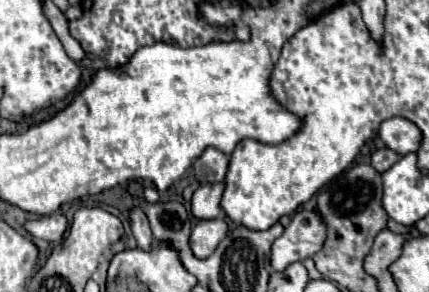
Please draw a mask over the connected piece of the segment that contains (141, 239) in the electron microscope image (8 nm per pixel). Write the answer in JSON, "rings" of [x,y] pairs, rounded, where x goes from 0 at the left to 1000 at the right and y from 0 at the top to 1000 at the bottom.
{"rings":[[[322,699],[303,712],[303,774],[308,774],[308,801],[322,829],[322,842],[331,856],[350,856],[354,788],[350,788],[350,767],[345,767],[345,747],[340,747],[336,719]]]}

